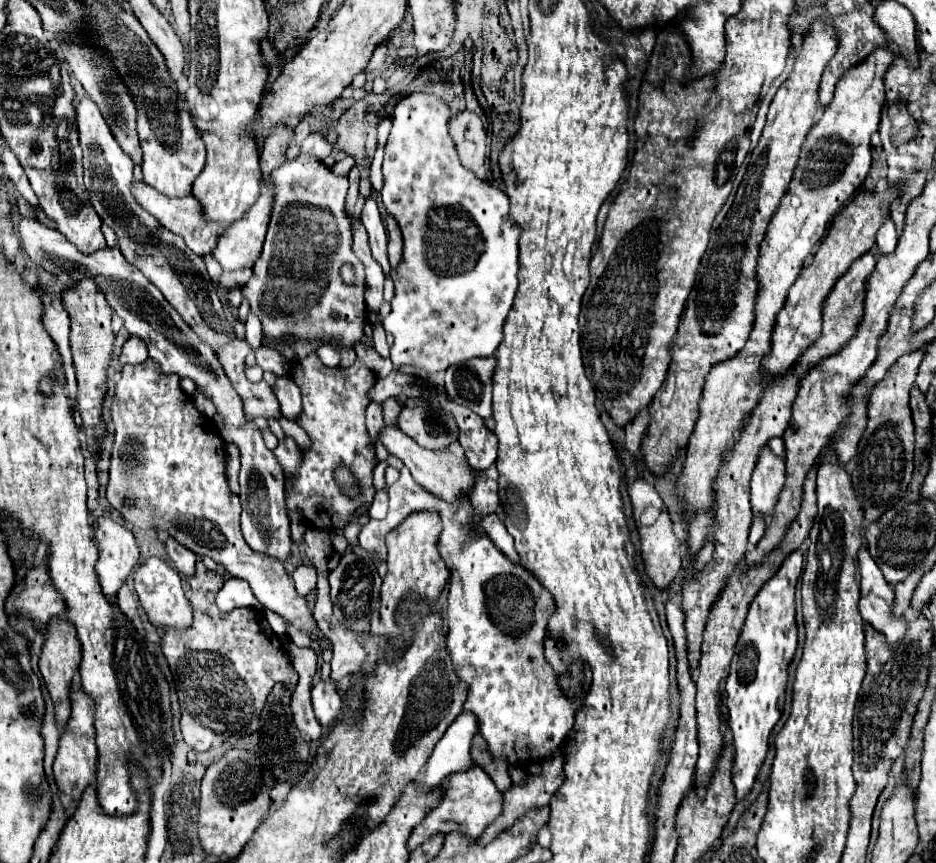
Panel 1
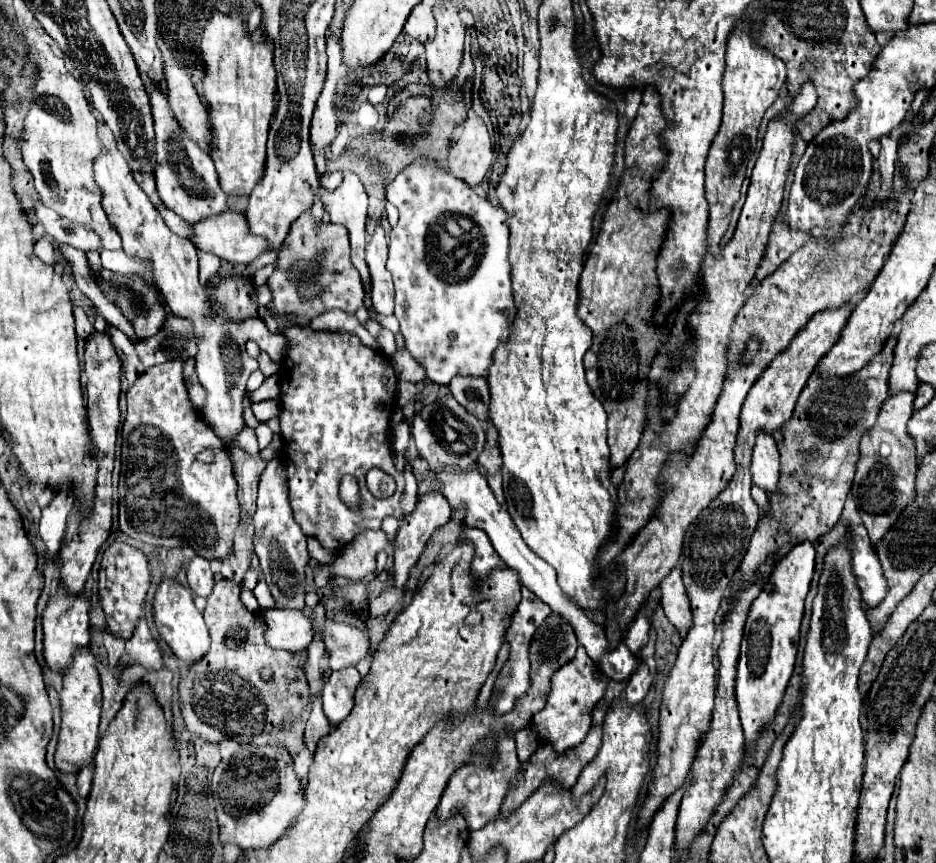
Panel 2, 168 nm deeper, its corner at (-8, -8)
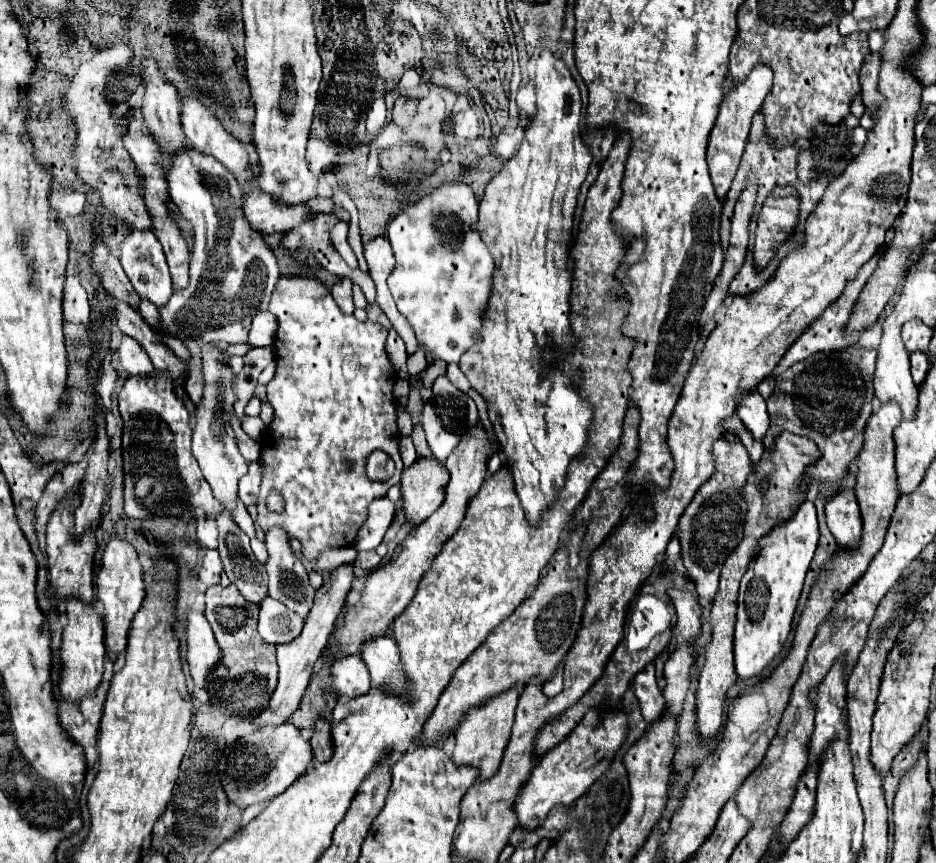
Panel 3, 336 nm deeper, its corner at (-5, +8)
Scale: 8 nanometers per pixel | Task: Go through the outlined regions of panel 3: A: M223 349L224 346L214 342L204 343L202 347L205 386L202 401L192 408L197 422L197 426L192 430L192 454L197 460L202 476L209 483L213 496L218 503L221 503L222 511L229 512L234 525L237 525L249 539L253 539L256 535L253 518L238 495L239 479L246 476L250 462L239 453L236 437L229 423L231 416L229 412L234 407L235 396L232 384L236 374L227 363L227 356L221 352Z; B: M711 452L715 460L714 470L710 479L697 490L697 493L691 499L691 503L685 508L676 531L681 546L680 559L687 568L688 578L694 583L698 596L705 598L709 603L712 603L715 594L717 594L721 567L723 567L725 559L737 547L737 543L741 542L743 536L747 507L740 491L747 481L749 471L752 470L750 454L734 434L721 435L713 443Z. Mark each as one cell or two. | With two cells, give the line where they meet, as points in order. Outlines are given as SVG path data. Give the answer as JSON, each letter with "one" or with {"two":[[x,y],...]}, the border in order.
{"A":"one","B":"one"}

